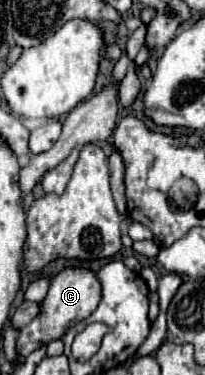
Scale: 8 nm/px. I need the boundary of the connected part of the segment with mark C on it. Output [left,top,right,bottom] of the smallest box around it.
[18,267,102,357]

